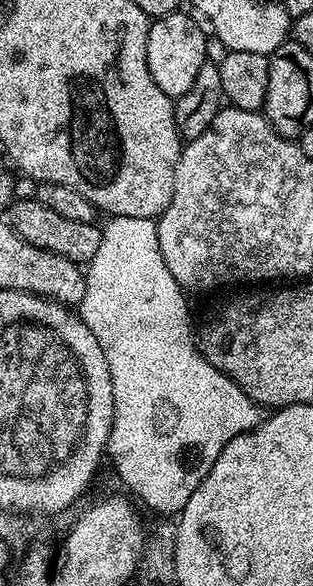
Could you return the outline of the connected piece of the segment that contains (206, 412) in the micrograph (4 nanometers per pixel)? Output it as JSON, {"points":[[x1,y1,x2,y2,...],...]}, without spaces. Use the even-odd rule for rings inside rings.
{"points":[[109,217,106,222,104,222,101,230,99,251,95,251,95,259,91,259,84,270,85,294,81,300,79,312,83,323,87,323,87,327,95,335,95,339,99,339,99,347,103,347,103,355,107,359,107,367,111,371,113,426,109,432,107,457,108,460,113,460,113,465,117,468,122,483,130,489,128,492,142,506,145,504,147,508,161,513,157,515,177,515,180,514,183,507,187,507,187,499,191,499,191,495,195,495,195,487,199,487,199,483,203,483,203,479,207,479,207,475,211,471,211,467,215,467,215,459,219,459,223,447,227,447,227,443,231,439,235,439,261,424,263,409,262,406,255,404,231,378,223,375,215,367,211,367,211,363,207,363,205,356,197,350,195,329,194,326,193,329,189,326,189,305,185,302,187,293,186,290,181,288,180,283,175,279,175,275,171,275,171,271,167,269,167,263,163,261,163,251,159,251,156,220,152,217,144,217,143,219]]}

